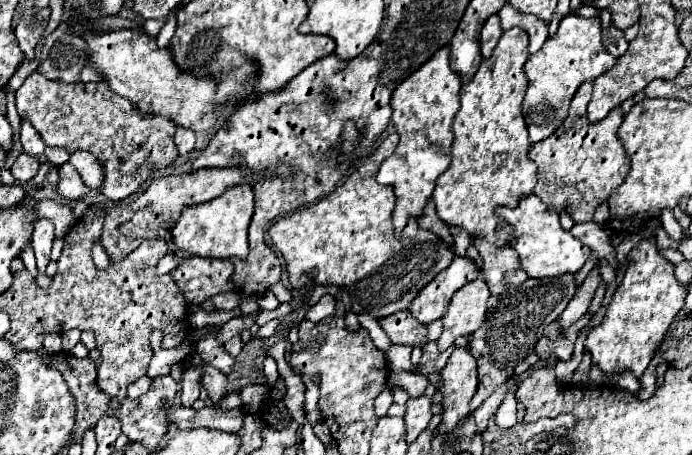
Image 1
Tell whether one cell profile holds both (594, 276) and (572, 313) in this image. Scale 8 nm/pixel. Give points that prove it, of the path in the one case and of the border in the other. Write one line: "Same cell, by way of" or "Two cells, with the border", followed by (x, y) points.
Same cell, by way of (583, 295)

